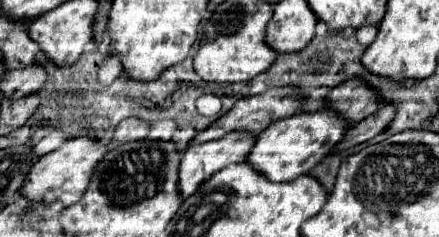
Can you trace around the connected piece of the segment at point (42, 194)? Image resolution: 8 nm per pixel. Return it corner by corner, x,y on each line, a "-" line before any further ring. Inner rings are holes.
71,138
63,142
57,150
41,156
35,166
31,166
27,174
27,182
23,182
21,196
31,198
35,202
59,202
61,206
71,206
79,202
81,194
89,186
89,178
97,162
105,156
105,146
95,138

